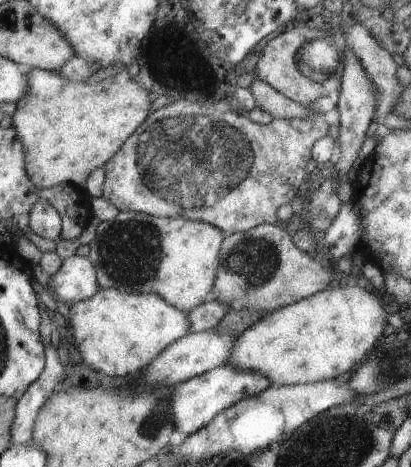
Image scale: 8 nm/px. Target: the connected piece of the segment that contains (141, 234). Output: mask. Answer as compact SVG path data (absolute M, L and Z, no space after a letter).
M119 211L113 219L97 224L95 234L88 243L87 258L95 268L95 278L101 289L113 288L119 292L157 294L173 308L186 313L211 298L211 286L215 280L215 272L219 268L217 254L223 238L224 234L221 230L201 221L179 217L153 217L135 211Z

